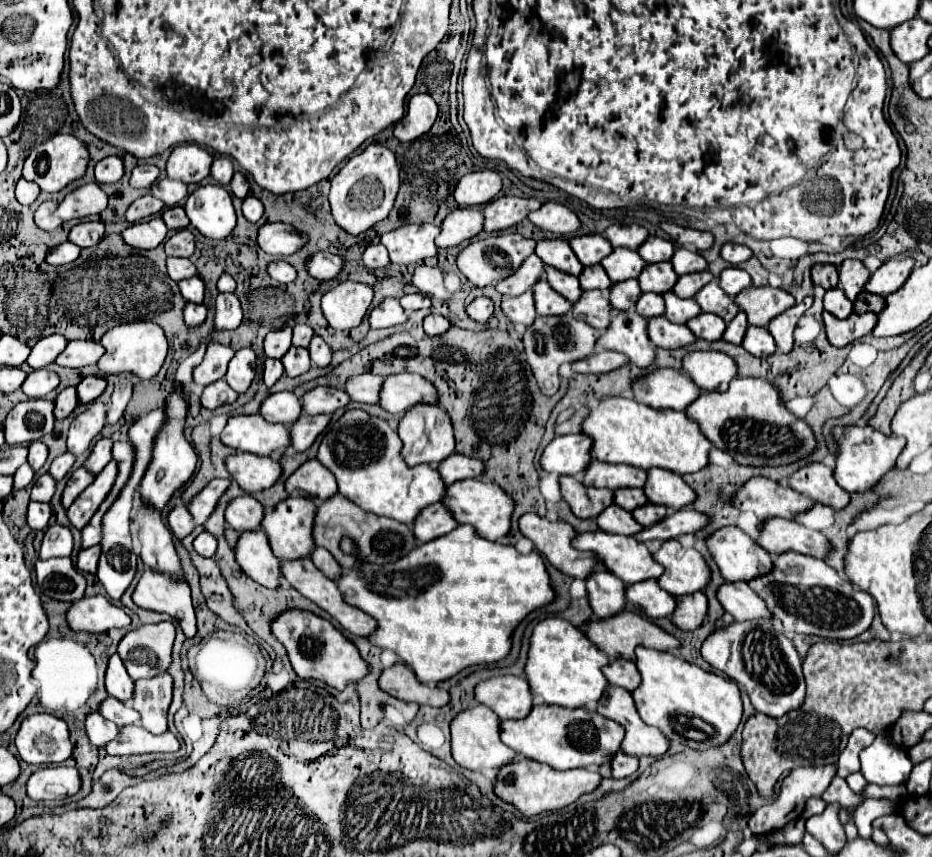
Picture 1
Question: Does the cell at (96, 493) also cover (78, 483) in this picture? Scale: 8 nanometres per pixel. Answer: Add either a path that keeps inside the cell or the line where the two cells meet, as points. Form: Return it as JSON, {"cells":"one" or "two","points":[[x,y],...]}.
{"cells":"two","points":[[67,509],[75,502],[79,494],[82,494],[91,486],[96,475]]}

